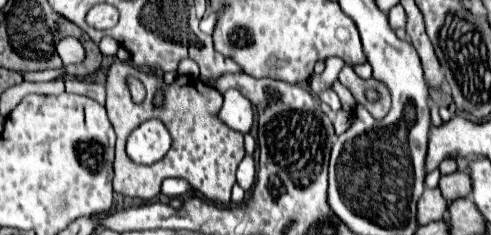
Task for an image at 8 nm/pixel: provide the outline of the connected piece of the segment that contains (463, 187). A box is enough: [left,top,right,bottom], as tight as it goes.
[440,172,472,200]

